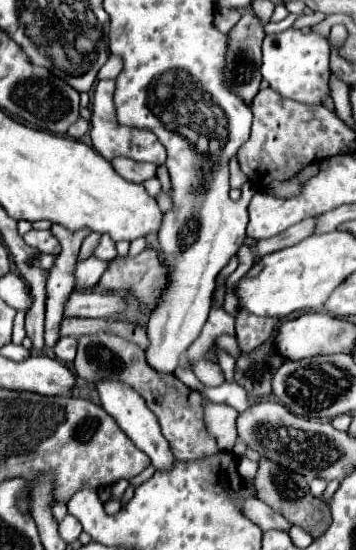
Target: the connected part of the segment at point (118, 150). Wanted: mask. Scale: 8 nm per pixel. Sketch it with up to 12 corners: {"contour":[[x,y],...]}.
{"contour":[[116,79],[94,89],[92,147],[162,165],[166,149],[150,129],[118,125]]}

